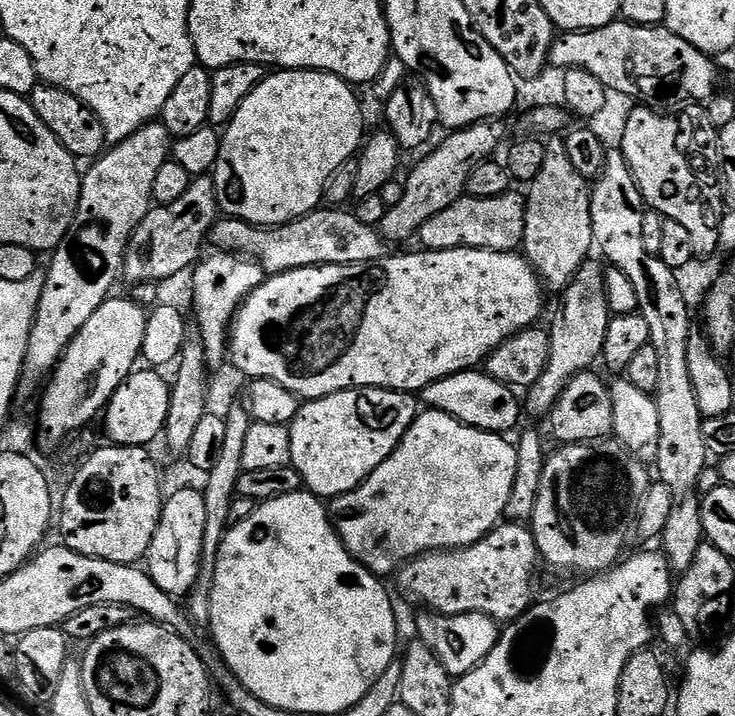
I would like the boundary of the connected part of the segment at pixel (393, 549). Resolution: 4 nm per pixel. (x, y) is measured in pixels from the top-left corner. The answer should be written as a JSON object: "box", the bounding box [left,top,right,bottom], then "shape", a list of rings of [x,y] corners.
{"box":[328,410,517,578],"shape":[[[424,410],[378,470],[371,472],[354,491],[331,497],[328,519],[350,555],[374,575],[387,578],[425,552],[465,548],[492,531],[505,519],[506,502],[510,500],[510,490],[514,490],[517,470],[516,444],[501,433],[483,432],[450,418],[445,412]]]}

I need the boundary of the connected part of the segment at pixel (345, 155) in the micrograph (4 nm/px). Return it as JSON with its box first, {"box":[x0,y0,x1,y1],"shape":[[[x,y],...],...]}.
{"box":[210,68,366,228],"shape":[[[307,68],[276,70],[273,73],[273,76],[272,73],[265,75],[262,83],[250,94],[250,98],[246,98],[246,102],[242,102],[242,106],[234,114],[231,125],[223,129],[220,137],[218,162],[212,167],[210,173],[216,187],[216,203],[219,211],[225,217],[244,220],[247,224],[265,228],[274,228],[278,224],[288,224],[291,220],[296,220],[299,216],[304,216],[308,212],[315,212],[317,208],[321,207],[324,187],[330,178],[330,174],[334,174],[334,170],[338,170],[338,166],[342,166],[347,160],[353,159],[359,153],[362,141],[366,136],[366,131],[364,132],[364,112],[360,109],[360,100],[356,97],[357,89],[353,85],[347,84],[342,78],[338,78],[329,72],[314,72]]]}

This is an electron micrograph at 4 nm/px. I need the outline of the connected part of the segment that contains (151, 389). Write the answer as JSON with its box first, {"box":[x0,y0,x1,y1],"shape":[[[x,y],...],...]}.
{"box":[102,370,172,448],"shape":[[[144,370],[148,372],[133,371],[114,390],[107,408],[102,413],[104,428],[108,431],[109,441],[112,444],[122,446],[134,446],[142,448],[151,445],[151,440],[161,439],[164,423],[170,410],[170,398],[172,389],[169,381],[163,380],[161,373],[156,370]]]}

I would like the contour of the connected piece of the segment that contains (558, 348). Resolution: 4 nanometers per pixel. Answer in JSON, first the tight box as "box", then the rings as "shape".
{"box":[522,262,610,417],"shape":[[[586,262],[572,275],[572,281],[559,293],[560,305],[552,316],[552,328],[547,329],[550,342],[550,354],[546,362],[546,370],[534,382],[534,386],[526,389],[523,397],[522,408],[525,413],[532,416],[547,417],[556,405],[558,398],[562,396],[562,390],[570,386],[570,382],[578,374],[589,371],[592,363],[599,361],[604,354],[606,342],[606,330],[610,313],[604,290],[605,269],[599,268],[593,262]]]}

